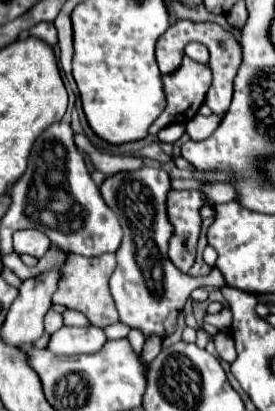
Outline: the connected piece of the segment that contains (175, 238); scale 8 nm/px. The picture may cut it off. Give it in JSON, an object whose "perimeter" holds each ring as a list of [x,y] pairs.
{"perimeter":[[[184,189],[184,191],[168,191],[168,221],[174,227],[172,239],[168,241],[168,257],[170,261],[184,273],[194,265],[196,245],[200,237],[202,217],[200,209],[204,205],[214,205],[202,191]]]}

